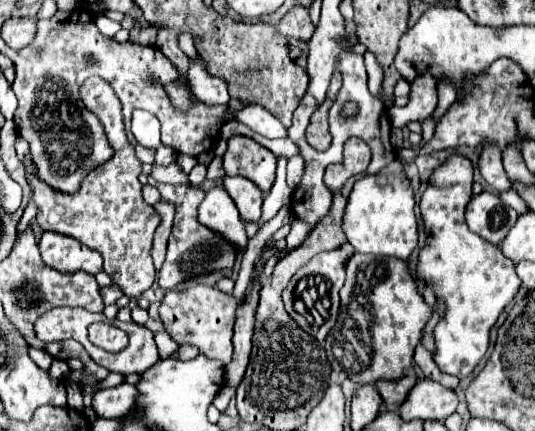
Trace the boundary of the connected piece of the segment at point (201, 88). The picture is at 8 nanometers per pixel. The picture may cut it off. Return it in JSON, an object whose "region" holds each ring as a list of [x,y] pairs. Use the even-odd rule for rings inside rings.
{"region":[[[190,58],[188,78],[192,92],[198,100],[206,104],[228,104],[230,96],[226,82],[216,76],[210,76],[206,70],[206,62],[202,62],[202,58]]]}

